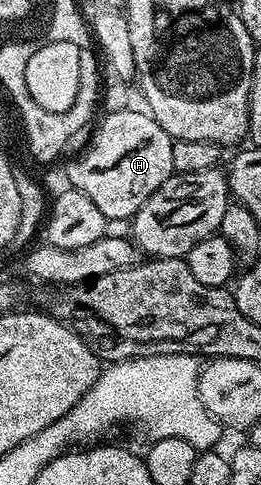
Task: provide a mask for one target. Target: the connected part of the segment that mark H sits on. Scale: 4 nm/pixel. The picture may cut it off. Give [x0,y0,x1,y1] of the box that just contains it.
[65,107,173,222]

